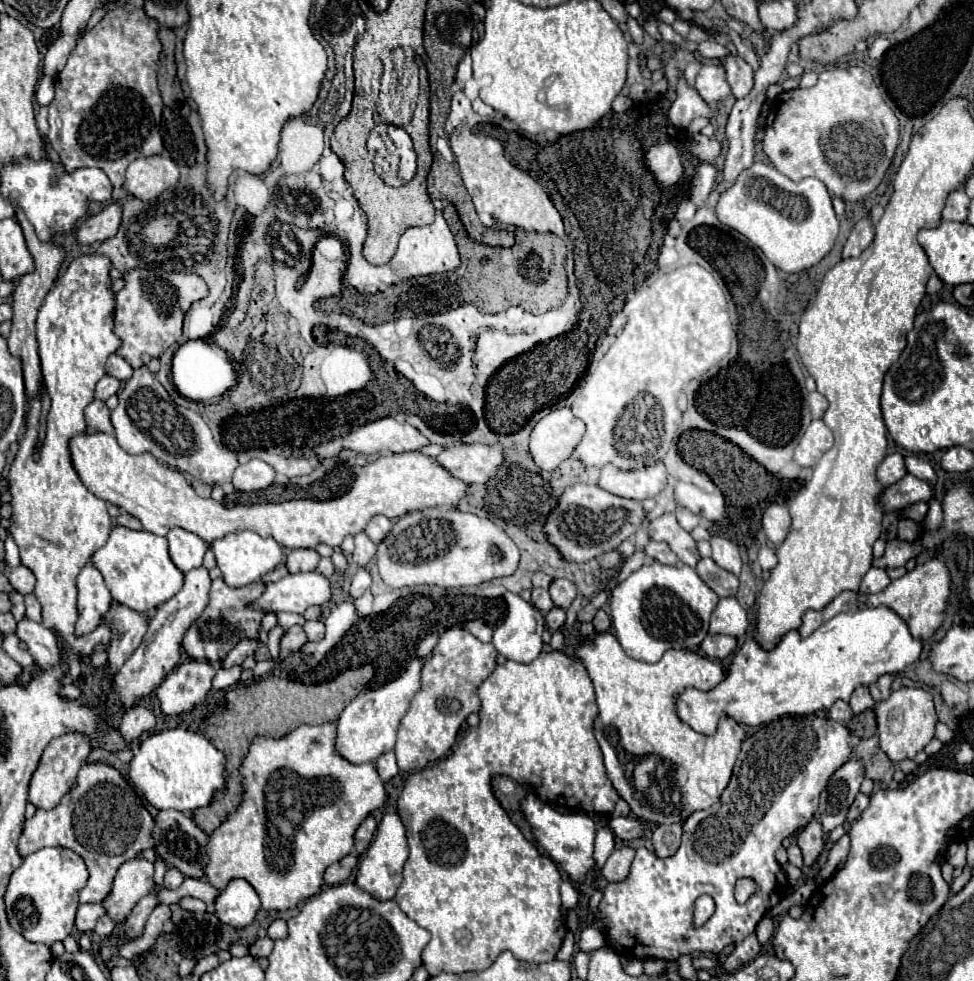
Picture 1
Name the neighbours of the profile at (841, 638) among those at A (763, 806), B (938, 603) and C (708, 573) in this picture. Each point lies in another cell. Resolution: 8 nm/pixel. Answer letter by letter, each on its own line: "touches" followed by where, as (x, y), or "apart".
A: touches (793, 715)
B: touches (905, 623)
C: apart

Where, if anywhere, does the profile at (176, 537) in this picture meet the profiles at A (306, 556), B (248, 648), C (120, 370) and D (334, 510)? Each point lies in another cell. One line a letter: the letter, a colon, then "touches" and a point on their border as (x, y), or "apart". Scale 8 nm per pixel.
A: apart
B: apart
C: apart
D: touches (189, 532)

